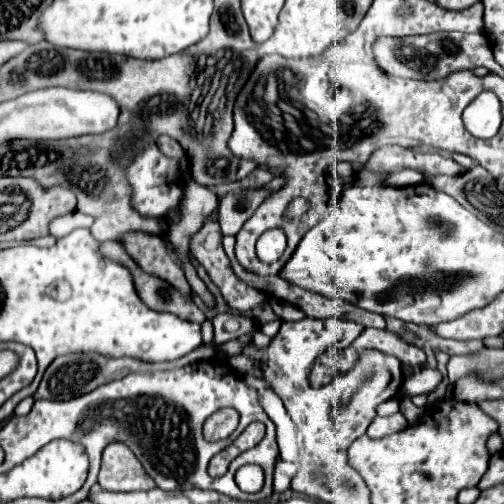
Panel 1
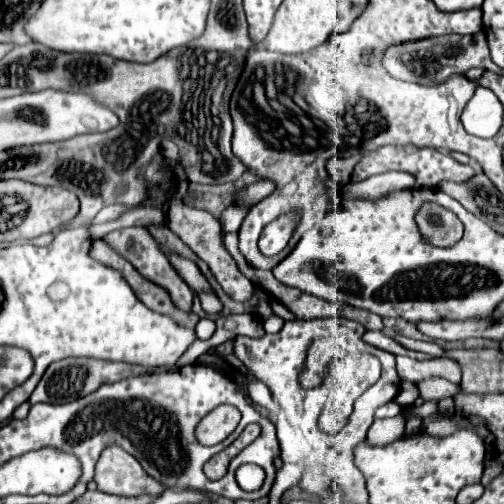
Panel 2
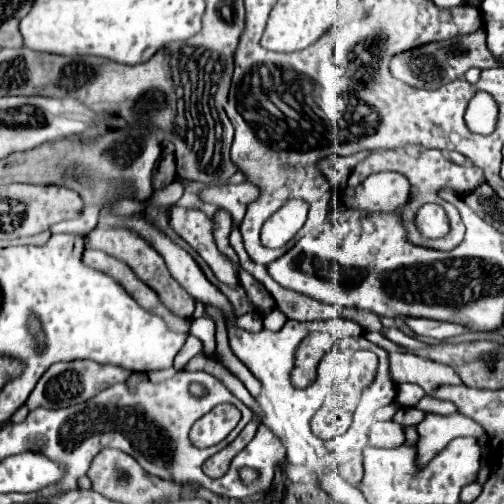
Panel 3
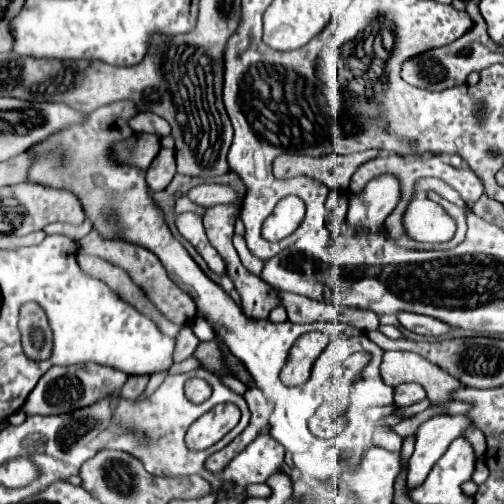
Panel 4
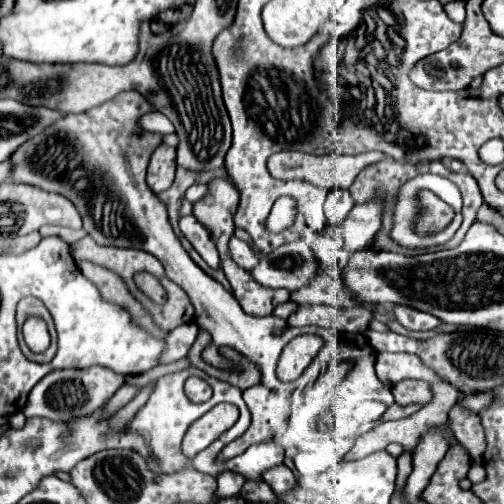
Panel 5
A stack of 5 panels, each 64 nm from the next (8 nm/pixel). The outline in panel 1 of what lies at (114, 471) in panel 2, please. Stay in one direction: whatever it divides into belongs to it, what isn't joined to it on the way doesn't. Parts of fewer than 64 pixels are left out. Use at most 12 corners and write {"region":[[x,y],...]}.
{"region":[[122,442],[104,448],[98,484],[112,492],[156,486]]}

